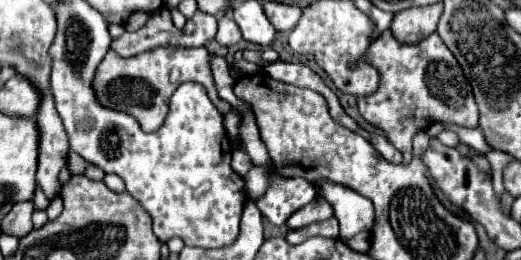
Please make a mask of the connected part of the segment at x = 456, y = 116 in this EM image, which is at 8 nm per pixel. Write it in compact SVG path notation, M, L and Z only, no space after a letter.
M385 31L371 43L361 61L379 71L379 89L371 95L357 97L359 113L365 121L381 129L395 149L403 153L403 165L411 161L411 141L417 131L423 131L433 123L477 127L479 109L473 99L473 89L467 83L457 59L437 33L415 45L403 45L391 31Z

